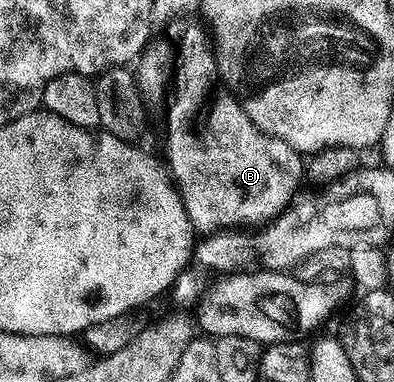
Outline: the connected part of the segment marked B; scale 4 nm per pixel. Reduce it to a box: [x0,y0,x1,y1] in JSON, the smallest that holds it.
[166,27,304,233]

